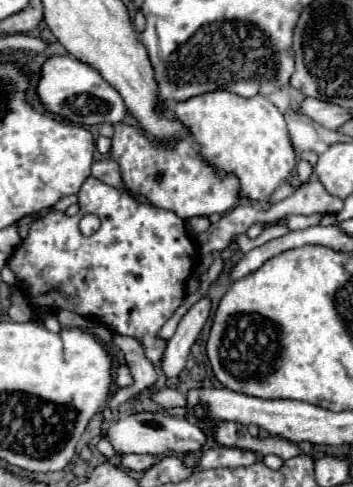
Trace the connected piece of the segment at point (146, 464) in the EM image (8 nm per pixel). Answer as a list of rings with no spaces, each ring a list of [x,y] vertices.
[[[121,455],[121,465],[131,471],[147,471],[155,463],[153,455]]]

